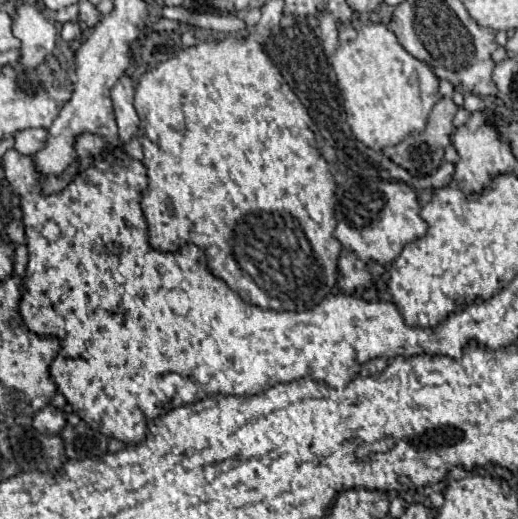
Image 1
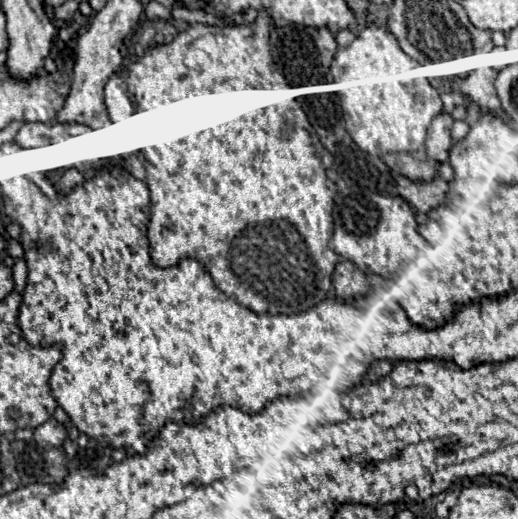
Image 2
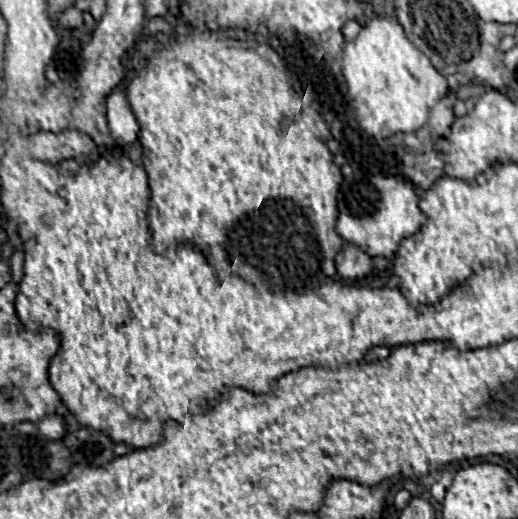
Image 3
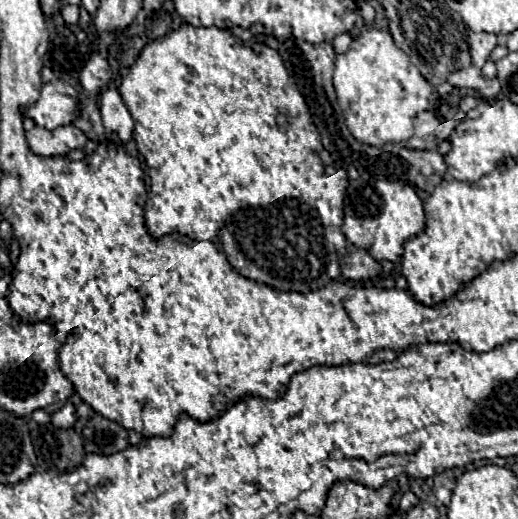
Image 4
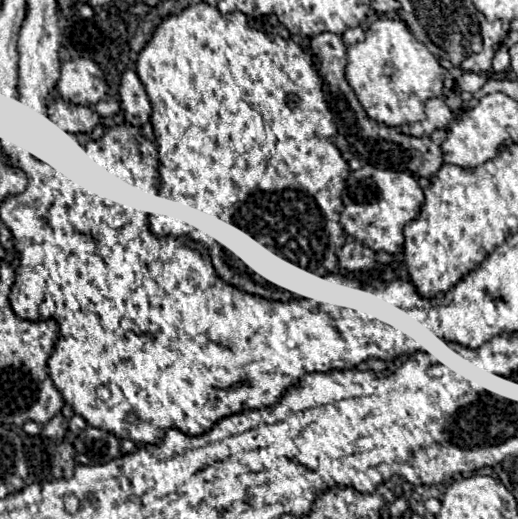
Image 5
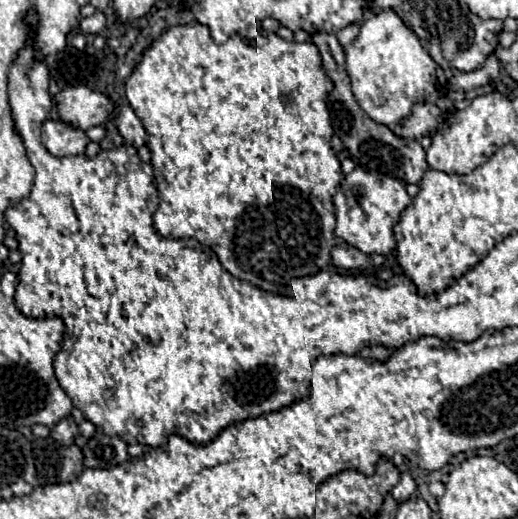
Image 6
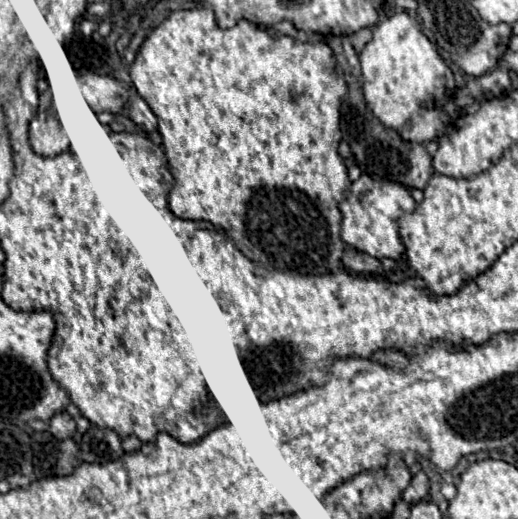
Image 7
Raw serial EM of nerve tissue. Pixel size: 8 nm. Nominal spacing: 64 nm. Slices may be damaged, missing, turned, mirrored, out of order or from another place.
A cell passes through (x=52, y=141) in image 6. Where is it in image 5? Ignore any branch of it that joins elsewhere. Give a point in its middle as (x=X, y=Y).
(x=64, y=117)

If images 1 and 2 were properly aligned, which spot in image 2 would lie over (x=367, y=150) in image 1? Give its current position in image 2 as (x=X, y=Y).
(x=365, y=158)

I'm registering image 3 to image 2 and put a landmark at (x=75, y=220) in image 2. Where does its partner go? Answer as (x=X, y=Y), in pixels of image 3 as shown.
(x=74, y=210)

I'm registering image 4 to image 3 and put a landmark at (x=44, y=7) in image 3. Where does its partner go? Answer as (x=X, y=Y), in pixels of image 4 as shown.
(x=38, y=4)

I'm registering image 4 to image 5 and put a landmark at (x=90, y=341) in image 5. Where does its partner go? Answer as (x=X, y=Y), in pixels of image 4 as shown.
(x=103, y=328)

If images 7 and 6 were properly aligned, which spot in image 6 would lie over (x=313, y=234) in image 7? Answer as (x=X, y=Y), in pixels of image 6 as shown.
(x=304, y=229)

